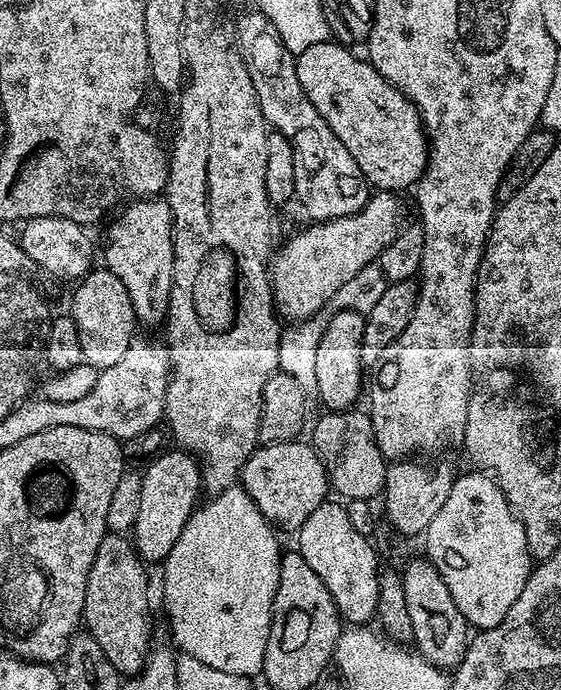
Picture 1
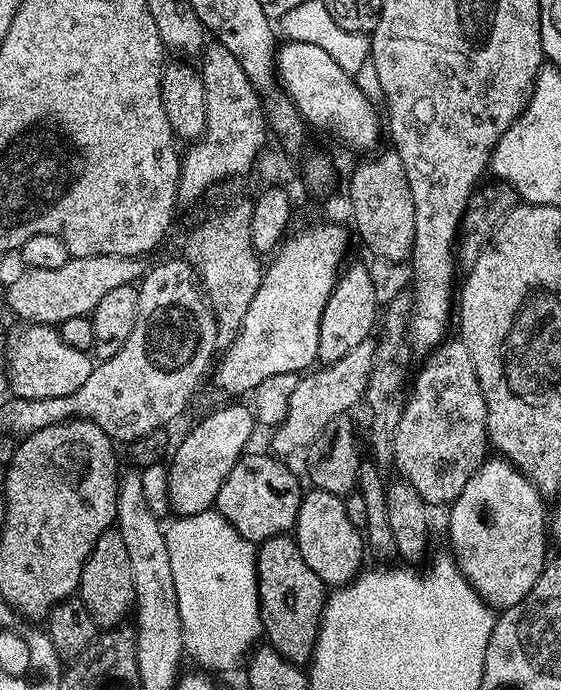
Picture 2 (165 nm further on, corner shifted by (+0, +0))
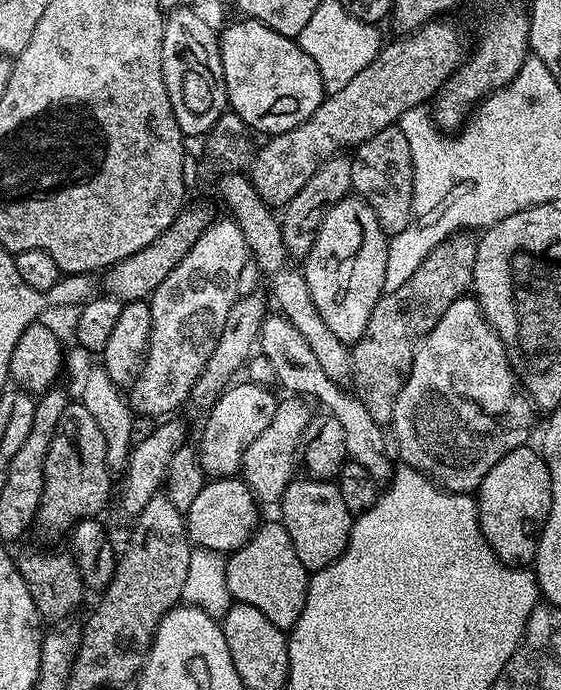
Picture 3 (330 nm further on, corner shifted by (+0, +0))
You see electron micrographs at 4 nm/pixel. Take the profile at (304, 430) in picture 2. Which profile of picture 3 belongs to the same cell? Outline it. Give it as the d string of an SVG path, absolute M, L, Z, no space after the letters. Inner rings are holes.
M284 398L279 401L274 410L274 418L270 418L270 426L246 446L246 454L240 463L242 479L248 488L255 494L261 505L275 505L284 496L284 491L294 479L298 468L298 449L302 430L306 430L310 419L309 405L300 398ZM288 399L288 400L284 400ZM304 404L305 405L304 405Z

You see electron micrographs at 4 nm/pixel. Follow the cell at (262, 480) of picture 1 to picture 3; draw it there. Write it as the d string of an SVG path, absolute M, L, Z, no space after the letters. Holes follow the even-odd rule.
M209 479L204 488L198 490L198 498L194 498L194 502L190 502L186 513L189 541L196 548L209 548L211 552L221 554L237 552L256 531L258 521L261 519L259 510L261 511L255 494L243 479Z

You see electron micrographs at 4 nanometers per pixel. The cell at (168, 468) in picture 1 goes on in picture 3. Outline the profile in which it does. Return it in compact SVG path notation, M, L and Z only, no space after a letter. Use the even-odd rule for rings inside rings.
M251 382L233 383L224 389L215 404L207 409L204 429L200 432L200 465L208 478L232 478L240 472L240 463L246 454L246 446L270 426L278 396L272 393L271 387Z

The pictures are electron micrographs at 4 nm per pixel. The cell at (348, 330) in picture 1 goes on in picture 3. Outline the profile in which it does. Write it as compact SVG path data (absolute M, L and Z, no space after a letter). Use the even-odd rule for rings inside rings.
M349 194L322 218L314 246L310 246L308 255L303 257L302 271L310 298L331 333L347 346L362 338L374 306L385 293L388 242L389 237L384 235L382 226L378 226L378 218L374 218L374 210L359 196Z

